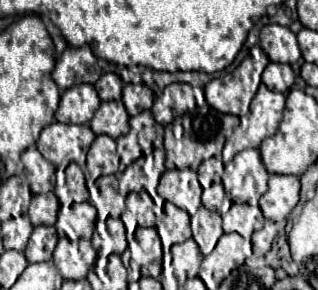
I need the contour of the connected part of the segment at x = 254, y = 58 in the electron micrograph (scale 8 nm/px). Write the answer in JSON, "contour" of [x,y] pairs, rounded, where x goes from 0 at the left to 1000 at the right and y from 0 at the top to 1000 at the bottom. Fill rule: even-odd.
{"contour":[[[802,155],[789,169],[789,190],[770,197],[733,252],[695,272],[670,272],[645,293],[651,355],[695,390],[764,397],[796,328],[808,321],[821,290],[821,252],[840,224],[840,190],[821,176],[814,155]]]}

